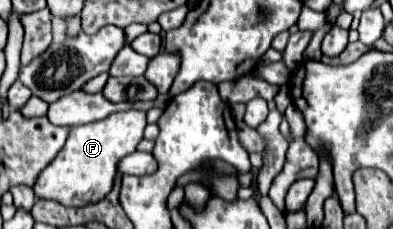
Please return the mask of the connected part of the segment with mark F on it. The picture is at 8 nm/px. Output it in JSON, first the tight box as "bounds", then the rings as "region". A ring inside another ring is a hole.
{"bounds":[33,111,145,207],"region":[[[121,111],[95,121],[93,125],[73,127],[65,147],[57,157],[39,173],[33,191],[41,199],[53,199],[65,207],[83,207],[85,203],[101,201],[113,187],[117,175],[117,161],[135,151],[143,139],[145,129],[143,111]]]}

